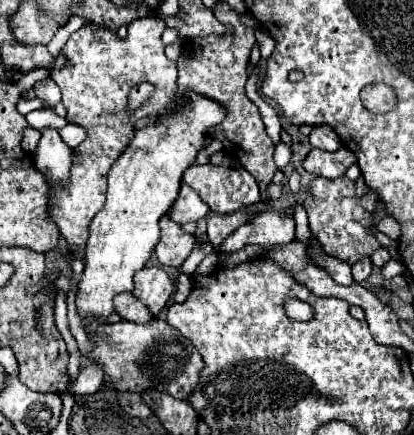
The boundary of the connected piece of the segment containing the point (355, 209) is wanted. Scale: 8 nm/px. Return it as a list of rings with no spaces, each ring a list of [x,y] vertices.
[[[317,177],[311,183],[311,191],[305,199],[305,209],[309,215],[309,227],[311,233],[319,239],[323,251],[331,257],[337,257],[349,265],[359,261],[365,255],[371,255],[379,243],[375,237],[371,237],[365,227],[357,219],[369,219],[367,215],[373,215],[373,207],[377,205],[377,195],[369,191],[365,197],[355,197],[355,183],[347,177],[335,181],[335,179],[323,179]]]

